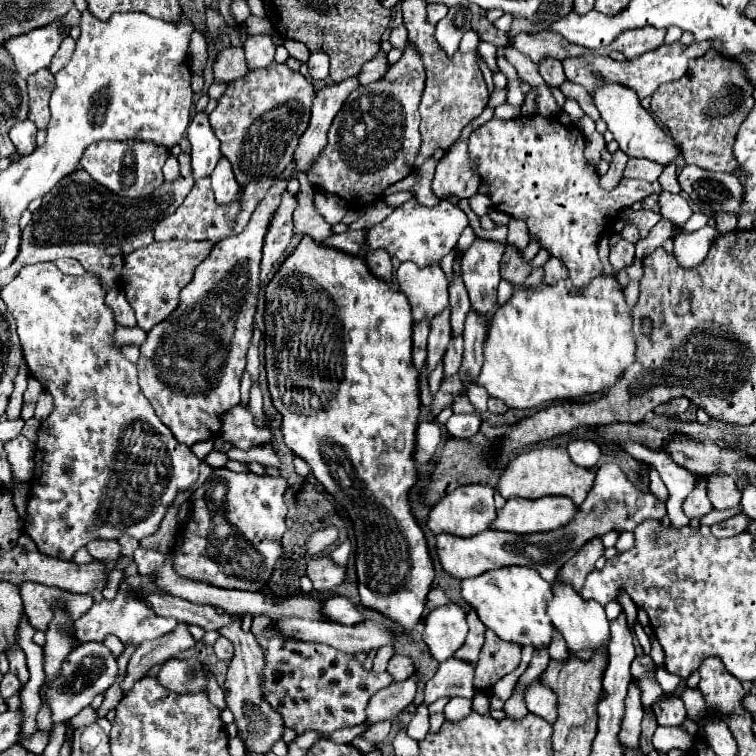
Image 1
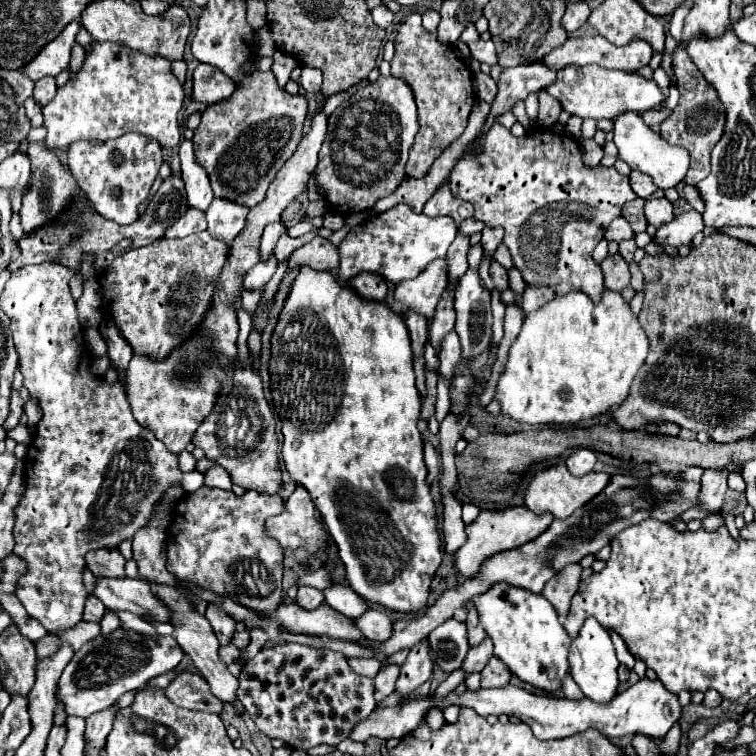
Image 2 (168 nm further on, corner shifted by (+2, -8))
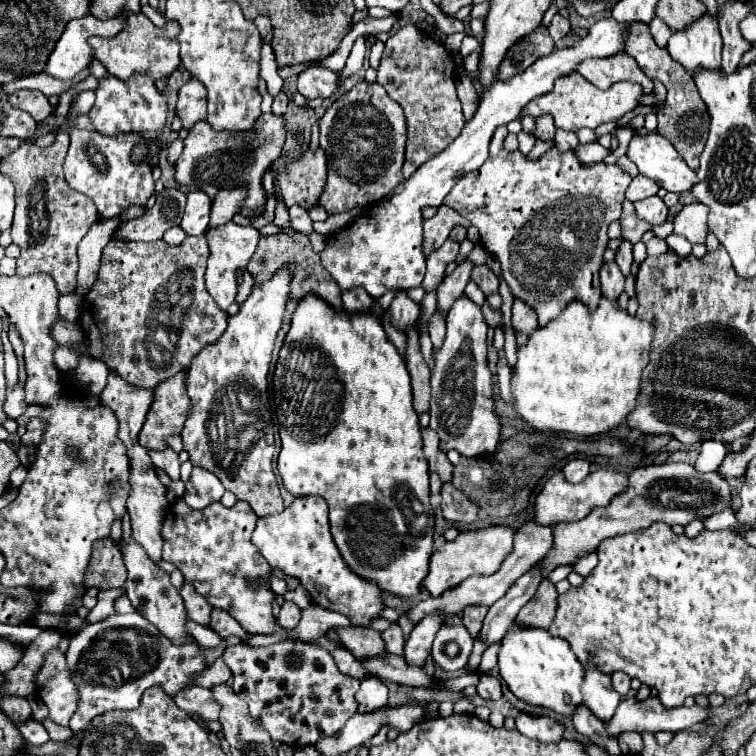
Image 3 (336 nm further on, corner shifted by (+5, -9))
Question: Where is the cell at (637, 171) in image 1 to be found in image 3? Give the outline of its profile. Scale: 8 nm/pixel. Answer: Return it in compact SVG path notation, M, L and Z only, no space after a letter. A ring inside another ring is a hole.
M638 174L636 178L632 178L630 186L628 186L628 192L626 192L626 198L630 202L638 202L638 200L644 200L644 198L650 198L658 192L658 184L642 174Z

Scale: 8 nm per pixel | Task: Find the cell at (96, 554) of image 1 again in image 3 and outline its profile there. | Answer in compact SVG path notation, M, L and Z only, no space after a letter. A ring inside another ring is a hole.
M102 538L94 542L92 558L84 574L84 586L86 588L120 588L126 582L126 566L122 562L122 554L112 538Z

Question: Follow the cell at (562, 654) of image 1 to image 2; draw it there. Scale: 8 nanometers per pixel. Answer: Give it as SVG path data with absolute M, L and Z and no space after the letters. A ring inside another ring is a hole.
M565 675L565 677L563 677L563 681L561 681L561 689L563 689L563 693L565 693L567 699L581 699L581 697L583 697L581 689L577 687L577 683L573 681L571 675Z

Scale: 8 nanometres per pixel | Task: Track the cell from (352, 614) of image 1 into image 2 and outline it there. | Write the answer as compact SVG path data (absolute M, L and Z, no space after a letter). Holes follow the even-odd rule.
M375 607L367 609L361 617L353 619L353 623L355 623L357 629L361 629L361 633L363 633L367 639L375 639L375 641L385 641L385 639L389 639L391 619L389 619L383 611L379 611L379 609L375 609Z

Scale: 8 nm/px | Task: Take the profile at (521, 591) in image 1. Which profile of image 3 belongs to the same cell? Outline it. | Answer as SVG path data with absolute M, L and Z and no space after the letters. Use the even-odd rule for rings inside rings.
M514 624L506 638L502 638L498 668L508 690L530 706L542 706L560 716L572 716L582 704L580 686L584 682L584 668L576 662L566 640L554 638L546 630L530 630Z

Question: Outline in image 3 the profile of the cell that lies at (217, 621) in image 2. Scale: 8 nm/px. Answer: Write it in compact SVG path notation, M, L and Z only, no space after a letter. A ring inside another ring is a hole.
M184 582L182 590L180 590L180 596L184 600L184 606L186 606L186 614L190 620L206 626L208 618L210 618L210 610L212 606L206 602L206 598L202 598L200 594L194 592L194 586L190 586L190 582Z

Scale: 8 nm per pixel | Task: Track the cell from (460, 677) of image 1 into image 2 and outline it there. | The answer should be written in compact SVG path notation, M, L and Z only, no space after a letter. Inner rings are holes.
M485 639L481 645L477 645L477 649L471 649L461 665L461 671L465 675L473 675L473 673L479 673L487 659L493 655L493 643L489 643L489 639Z

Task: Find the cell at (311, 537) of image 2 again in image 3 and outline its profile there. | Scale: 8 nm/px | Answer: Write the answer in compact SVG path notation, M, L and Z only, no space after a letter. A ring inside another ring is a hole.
M320 496L296 498L284 512L258 518L252 542L258 546L272 570L278 568L286 576L298 578L310 594L312 604L348 616L350 626L370 628L370 622L382 616L382 590L376 582L360 578L346 566L330 534L328 504Z

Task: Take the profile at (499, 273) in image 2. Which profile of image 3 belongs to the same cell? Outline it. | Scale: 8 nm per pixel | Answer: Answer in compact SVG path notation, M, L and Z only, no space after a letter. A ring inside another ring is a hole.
M488 264L474 266L474 270L472 270L472 280L478 284L478 288L484 292L484 296L490 296L490 294L498 292L498 278L496 278L496 274L488 268Z

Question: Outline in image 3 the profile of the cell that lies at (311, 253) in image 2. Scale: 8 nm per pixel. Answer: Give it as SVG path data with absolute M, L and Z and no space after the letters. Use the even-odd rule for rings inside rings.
M280 270L278 276L274 274L274 278L270 278L266 286L254 286L248 300L240 306L240 312L228 318L228 328L222 334L222 338L218 338L214 346L206 346L206 350L202 350L194 358L184 378L186 394L190 398L190 414L186 416L180 436L182 436L184 450L190 454L190 462L198 468L216 474L222 486L234 492L238 500L248 502L256 516L268 516L284 510L280 488L272 472L274 424L270 422L272 416L268 414L270 410L268 368L270 368L274 340L282 326L282 316L288 300L286 290L290 290L290 274L286 274L286 270Z

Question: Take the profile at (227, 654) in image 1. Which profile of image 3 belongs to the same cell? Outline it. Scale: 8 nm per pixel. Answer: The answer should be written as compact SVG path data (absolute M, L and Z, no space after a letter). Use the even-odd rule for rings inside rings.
M288 640L260 648L238 644L226 647L222 658L234 676L232 690L250 704L250 716L274 742L294 748L312 746L318 738L336 734L356 714L354 694L360 682L342 674L322 648Z

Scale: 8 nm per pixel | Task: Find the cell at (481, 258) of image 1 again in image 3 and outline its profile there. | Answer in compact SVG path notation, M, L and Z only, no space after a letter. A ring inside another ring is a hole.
M466 296L458 298L446 316L444 344L434 350L434 368L430 376L430 424L440 438L440 450L456 450L462 456L492 456L500 444L500 416L496 414L494 376L486 358L486 322L480 306Z

